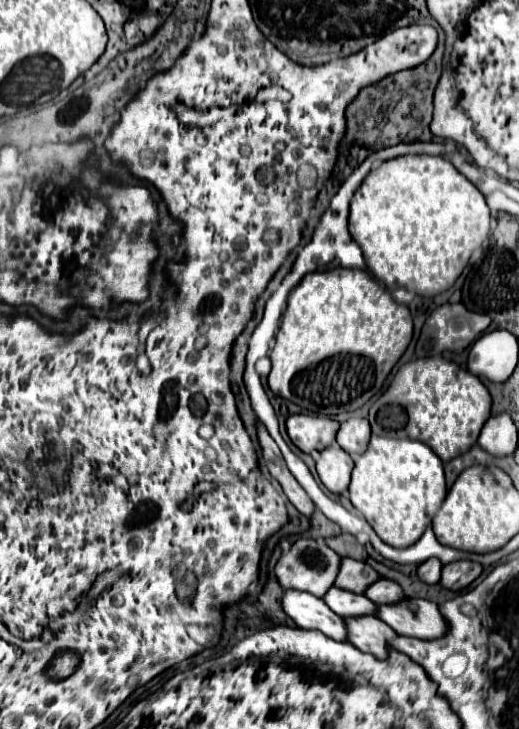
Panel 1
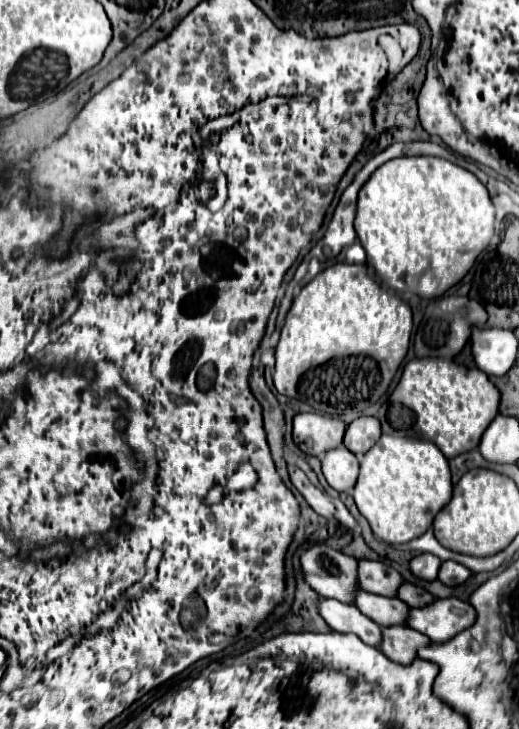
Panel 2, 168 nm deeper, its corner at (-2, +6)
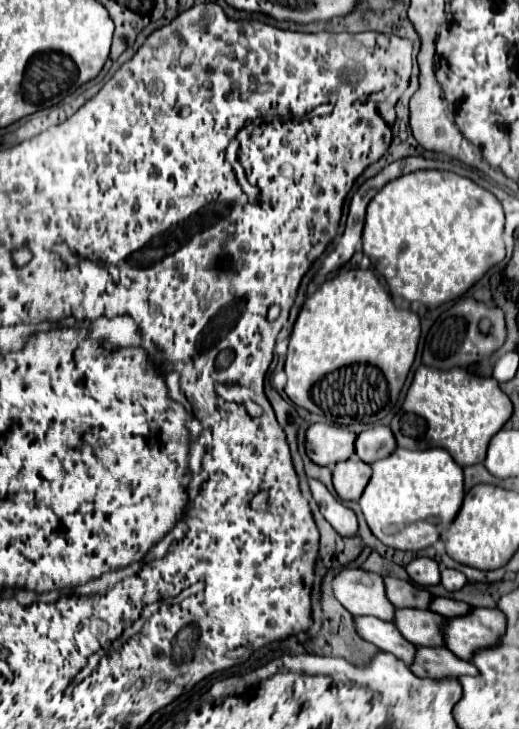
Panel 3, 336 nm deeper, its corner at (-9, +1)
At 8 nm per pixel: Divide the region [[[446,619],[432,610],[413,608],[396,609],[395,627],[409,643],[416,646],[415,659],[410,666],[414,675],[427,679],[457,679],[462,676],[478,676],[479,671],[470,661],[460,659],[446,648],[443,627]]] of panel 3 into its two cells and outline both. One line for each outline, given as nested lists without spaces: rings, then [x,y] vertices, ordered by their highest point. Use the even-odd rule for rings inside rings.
[[[405,608],[395,612],[395,627],[416,648],[445,647],[445,622],[445,617],[432,610]]]
[[[418,646],[410,670],[418,677],[435,680],[479,675],[478,668],[473,663],[460,659],[446,646]]]

